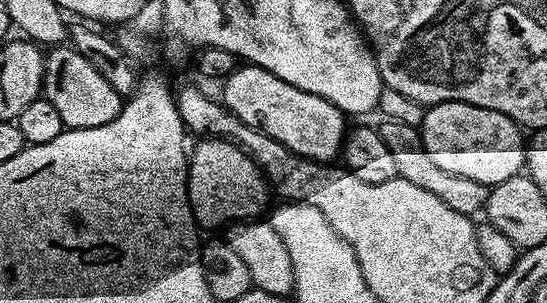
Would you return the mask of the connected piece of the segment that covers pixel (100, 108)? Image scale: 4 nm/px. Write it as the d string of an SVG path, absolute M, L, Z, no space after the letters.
M55 45L49 52L51 54L45 55L42 72L44 96L56 107L56 112L60 112L63 127L72 130L96 128L108 124L121 112L123 99L116 88L112 88L73 45Z

